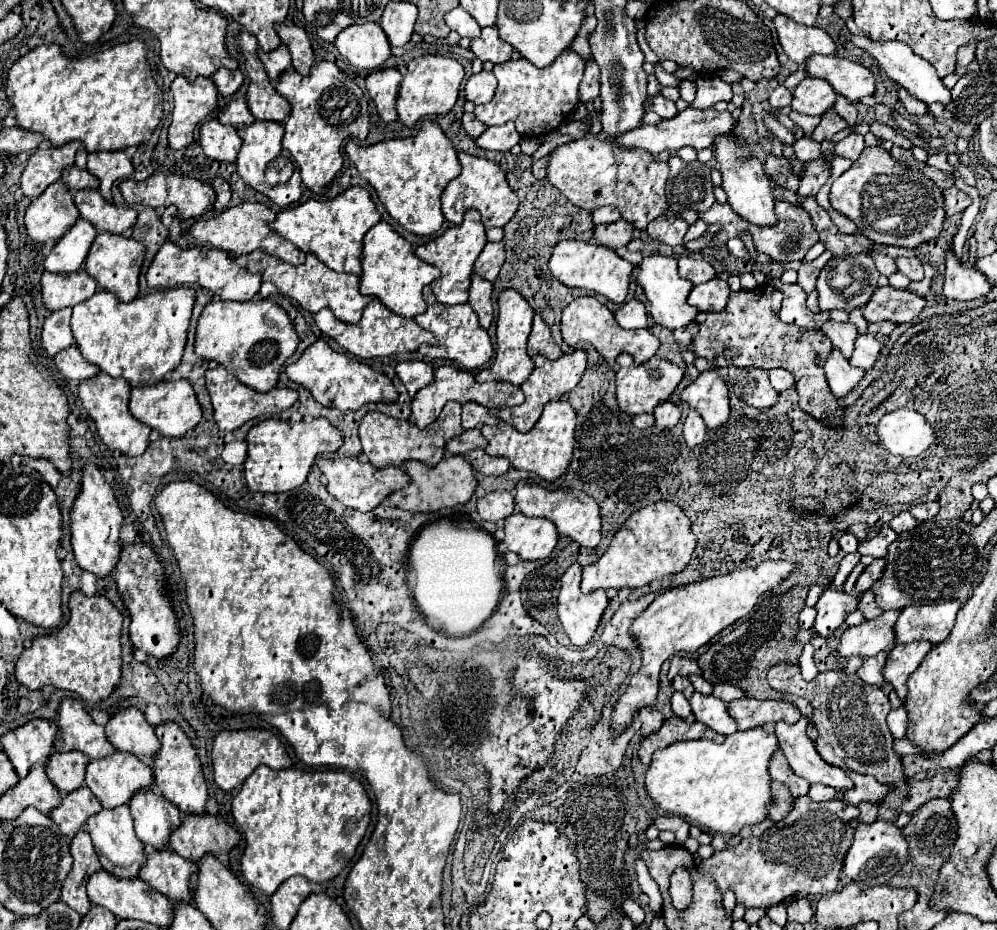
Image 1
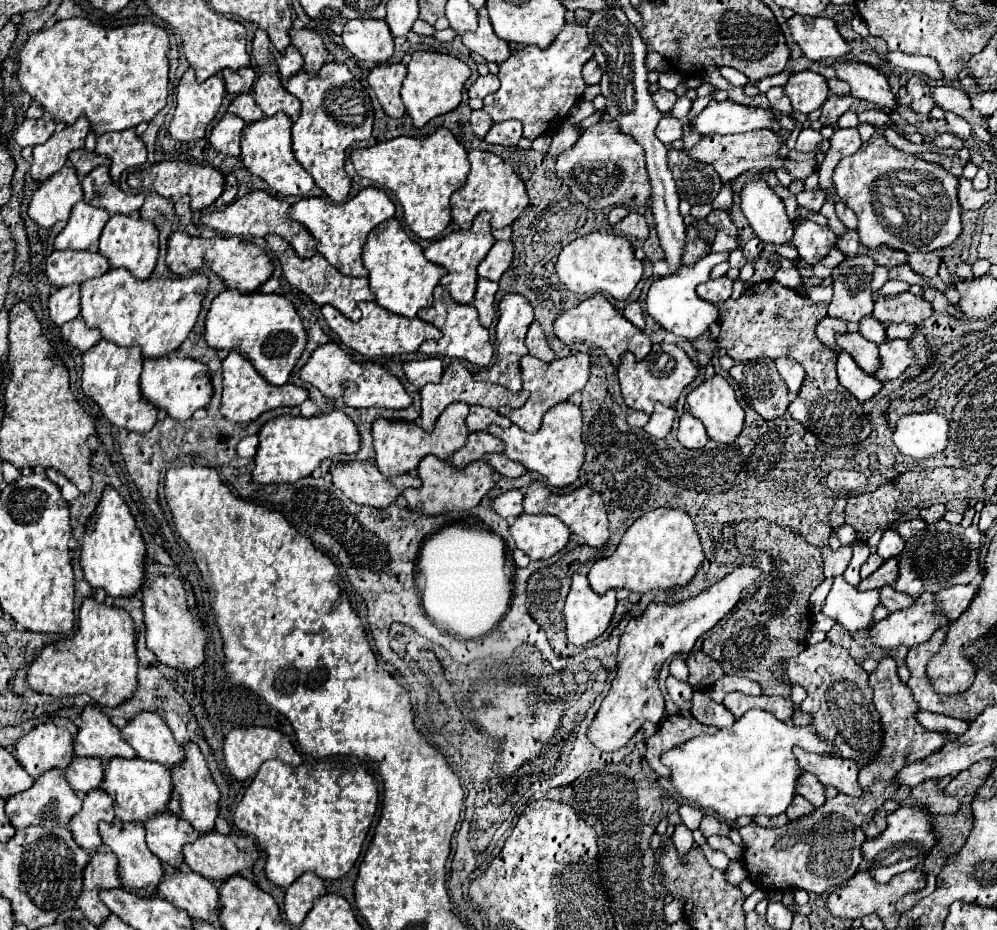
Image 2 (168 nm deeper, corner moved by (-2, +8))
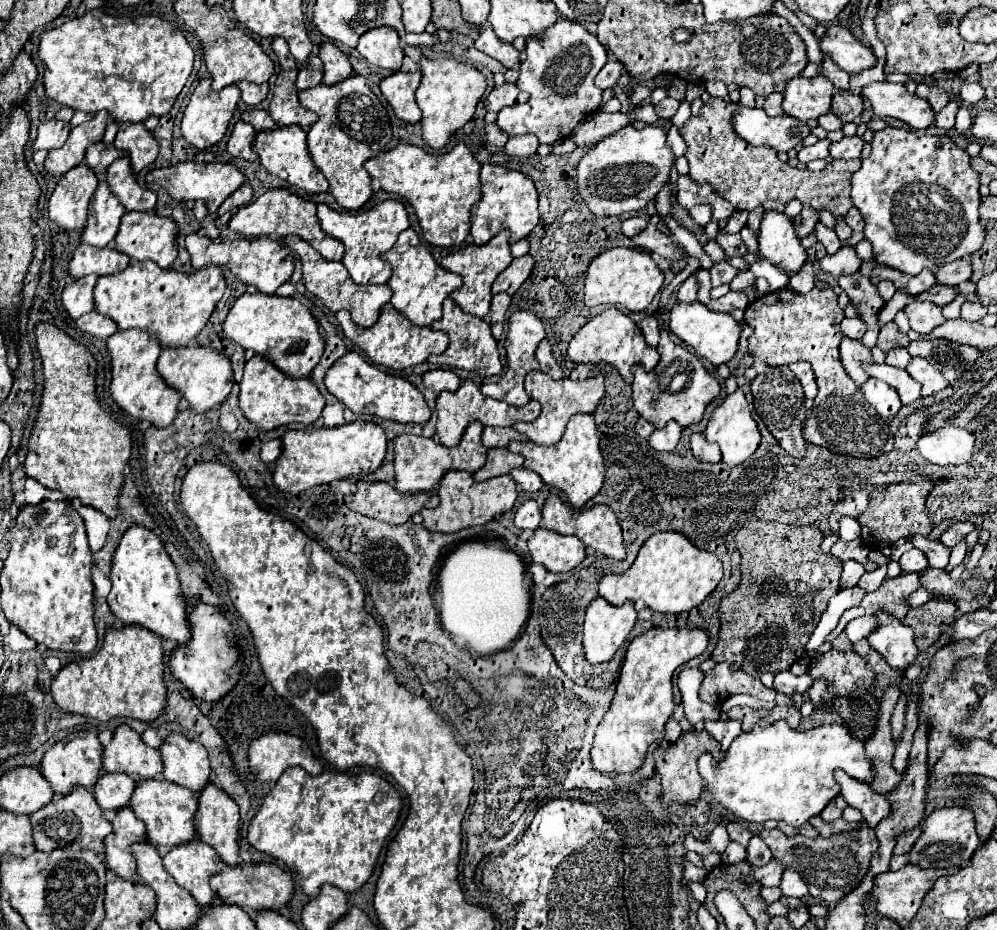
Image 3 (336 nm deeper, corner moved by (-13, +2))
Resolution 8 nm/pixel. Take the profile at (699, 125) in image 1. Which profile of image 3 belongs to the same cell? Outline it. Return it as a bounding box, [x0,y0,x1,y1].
[734,106,810,152]

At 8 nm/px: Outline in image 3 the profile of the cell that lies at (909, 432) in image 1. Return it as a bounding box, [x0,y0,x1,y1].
[918,426,974,466]

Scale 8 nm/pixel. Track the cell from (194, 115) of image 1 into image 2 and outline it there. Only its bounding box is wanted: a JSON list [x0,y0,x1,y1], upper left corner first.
[169,68,225,142]

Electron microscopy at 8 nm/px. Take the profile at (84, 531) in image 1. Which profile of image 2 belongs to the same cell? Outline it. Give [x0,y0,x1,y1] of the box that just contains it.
[81,486,145,596]

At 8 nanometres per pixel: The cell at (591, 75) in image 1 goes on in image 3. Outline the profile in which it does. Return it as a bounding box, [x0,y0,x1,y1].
[596,60,624,90]

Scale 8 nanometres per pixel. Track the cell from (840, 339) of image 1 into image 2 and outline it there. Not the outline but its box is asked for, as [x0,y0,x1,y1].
[835,332,877,374]

